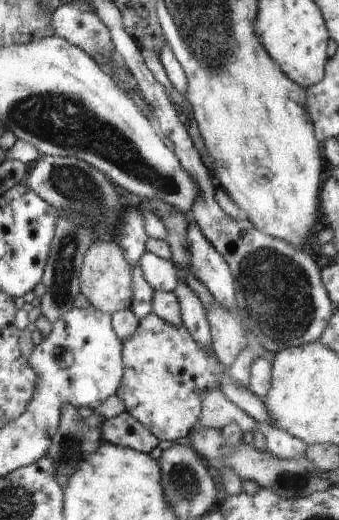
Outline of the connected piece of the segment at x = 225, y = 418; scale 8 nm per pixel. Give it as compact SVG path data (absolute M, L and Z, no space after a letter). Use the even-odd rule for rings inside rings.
M220 389L207 391L204 394L204 406L199 422L205 429L221 431L225 426L236 423L244 433L247 430L254 432L255 427L263 427L257 423L248 413L230 402Z

